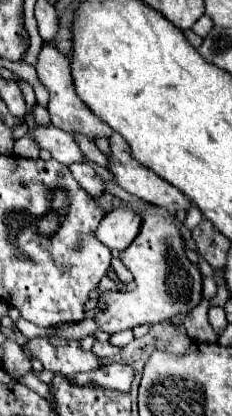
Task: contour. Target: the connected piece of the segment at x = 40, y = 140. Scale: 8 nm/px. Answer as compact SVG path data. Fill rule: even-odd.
M49 125L49 127L37 127L35 129L35 141L41 149L51 151L51 157L63 165L71 163L83 163L85 155L81 153L77 141L73 135Z

